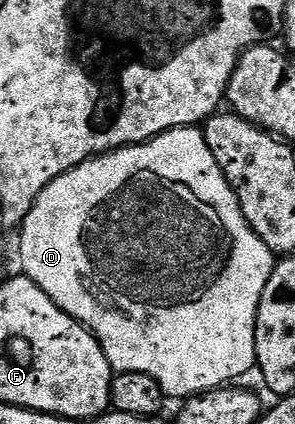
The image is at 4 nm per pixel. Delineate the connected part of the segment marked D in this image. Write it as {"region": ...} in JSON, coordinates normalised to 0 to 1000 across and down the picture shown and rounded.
{"region":[[[607,297],[593,307],[563,307],[502,335],[468,335],[458,344],[414,344],[407,354],[373,354],[366,363],[336,363],[302,373],[281,387],[241,396],[214,415],[173,425],[119,472],[105,500],[64,535],[71,550],[71,627],[81,653],[119,660],[227,745],[275,759],[329,795],[329,809],[349,821],[363,849],[386,877],[485,877],[512,887],[553,915],[563,941],[614,939],[637,943],[675,929],[705,929],[715,920],[746,920],[800,903],[800,892],[827,887],[871,861],[864,840],[864,755],[878,726],[878,698],[919,660],[932,625],[922,590],[878,566],[878,557],[847,538],[824,509],[790,436],[756,415],[715,349],[702,349],[692,304],[668,297]]]}

